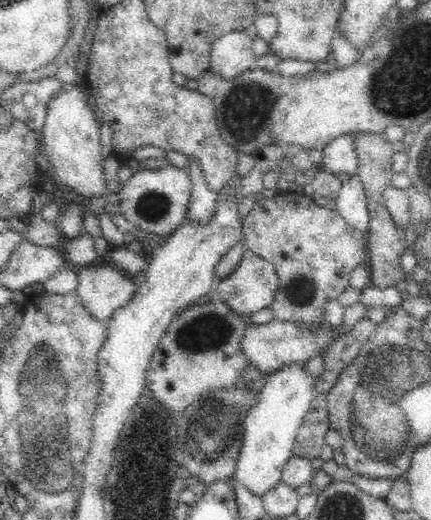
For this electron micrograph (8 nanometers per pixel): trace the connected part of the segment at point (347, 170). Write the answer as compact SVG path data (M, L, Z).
M343 134L321 150L321 162L313 166L314 172L328 172L335 176L339 174L354 174L357 168L357 157L353 146L355 134Z

